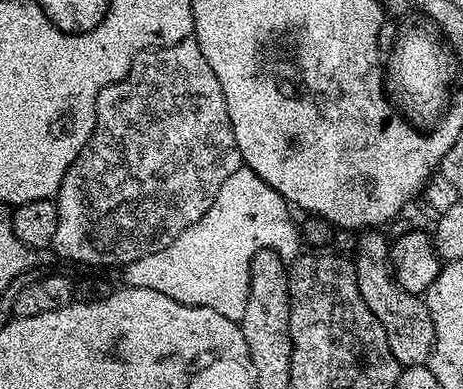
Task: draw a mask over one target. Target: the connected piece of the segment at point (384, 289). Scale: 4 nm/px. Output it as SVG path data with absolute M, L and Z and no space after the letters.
M372 228L368 231L362 231L356 238L357 246L355 248L357 256L354 257L355 271L357 272L357 284L361 288L361 296L365 304L369 304L369 312L381 320L381 328L385 328L385 336L389 340L389 352L399 362L400 367L421 366L430 359L431 349L435 343L435 325L433 316L429 316L429 308L426 301L420 295L413 292L405 292L401 284L396 282L393 277L390 256L390 239L385 238L384 231Z

